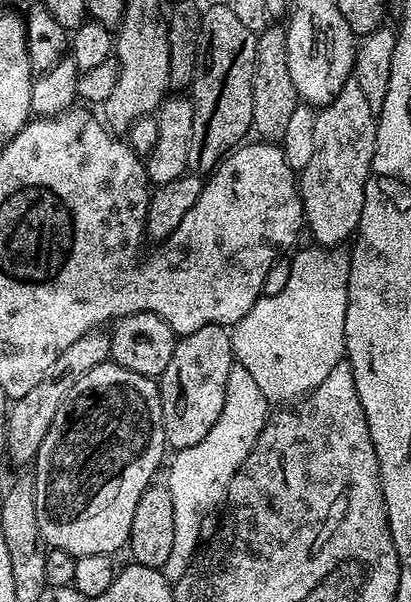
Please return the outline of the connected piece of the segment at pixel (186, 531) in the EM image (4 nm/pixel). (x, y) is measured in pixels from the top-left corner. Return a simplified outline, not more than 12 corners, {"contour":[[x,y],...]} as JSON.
{"contour":[[234,363],[219,422],[172,453],[175,539],[160,568],[177,584],[271,405]]}

